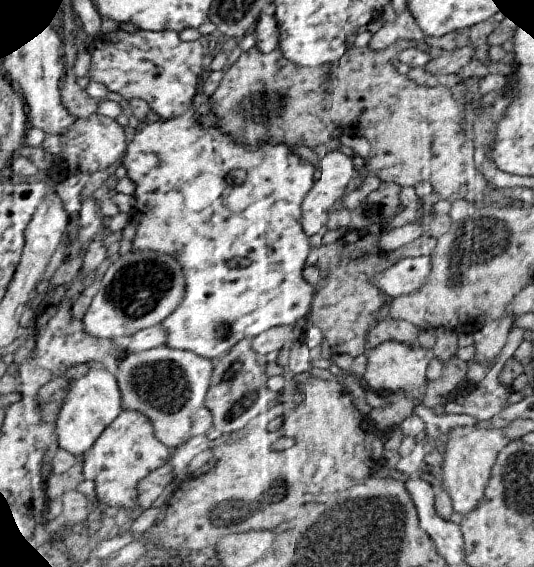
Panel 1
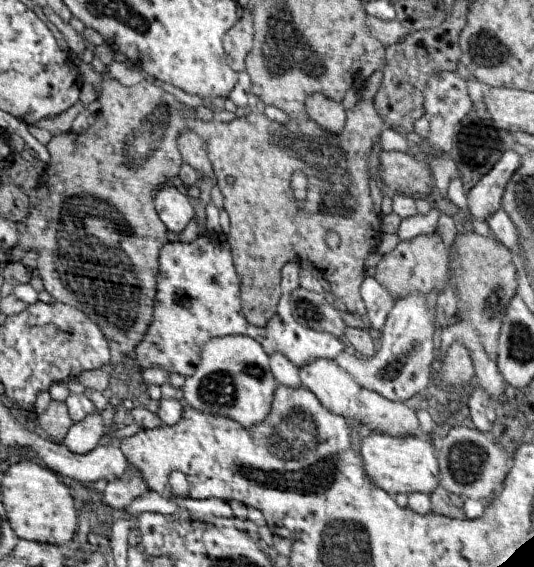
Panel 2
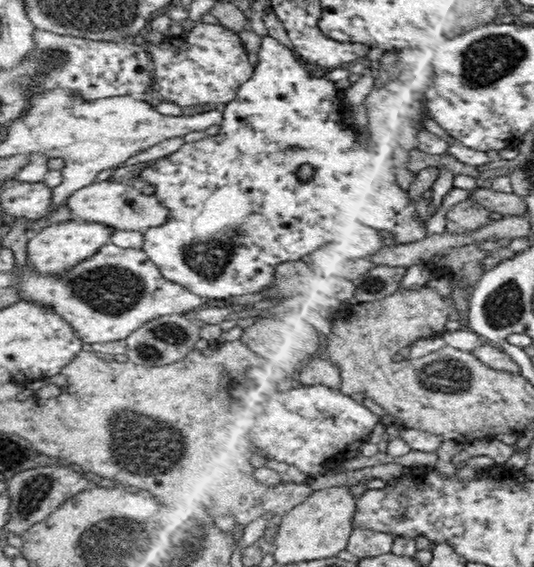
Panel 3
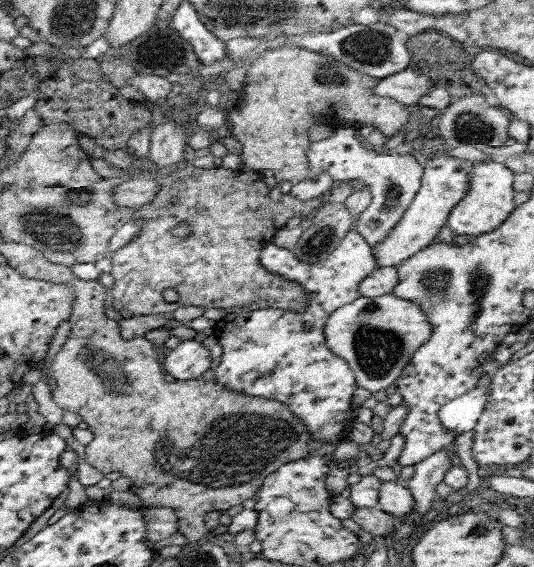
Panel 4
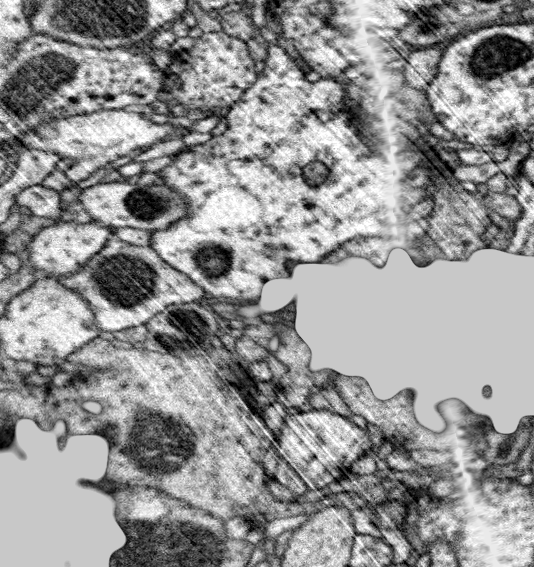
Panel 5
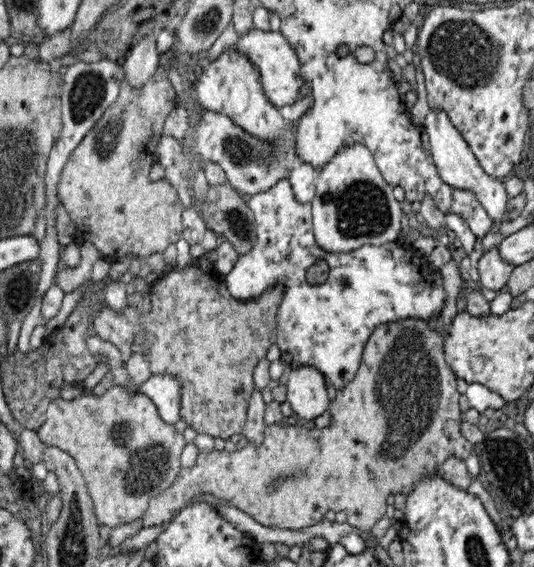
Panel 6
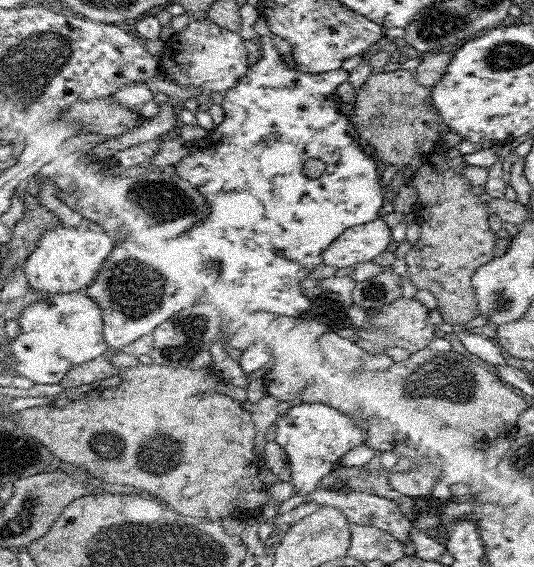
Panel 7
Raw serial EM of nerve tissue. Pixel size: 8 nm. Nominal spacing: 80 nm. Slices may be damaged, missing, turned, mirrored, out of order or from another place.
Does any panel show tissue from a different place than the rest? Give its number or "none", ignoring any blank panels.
none

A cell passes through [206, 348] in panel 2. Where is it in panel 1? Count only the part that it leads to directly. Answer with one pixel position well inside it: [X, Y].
[142, 288]

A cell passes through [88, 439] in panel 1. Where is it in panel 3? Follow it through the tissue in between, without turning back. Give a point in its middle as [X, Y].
[62, 245]

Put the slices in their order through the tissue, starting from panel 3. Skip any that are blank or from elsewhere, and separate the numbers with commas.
3, 5, 7, 1, 6, 4, 2

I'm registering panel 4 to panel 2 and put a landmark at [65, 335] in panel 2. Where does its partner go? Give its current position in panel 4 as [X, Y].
[288, 492]

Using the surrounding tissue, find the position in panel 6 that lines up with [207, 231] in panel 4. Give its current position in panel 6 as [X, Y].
[192, 332]

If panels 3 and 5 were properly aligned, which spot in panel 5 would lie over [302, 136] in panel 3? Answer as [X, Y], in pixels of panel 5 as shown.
[307, 135]

